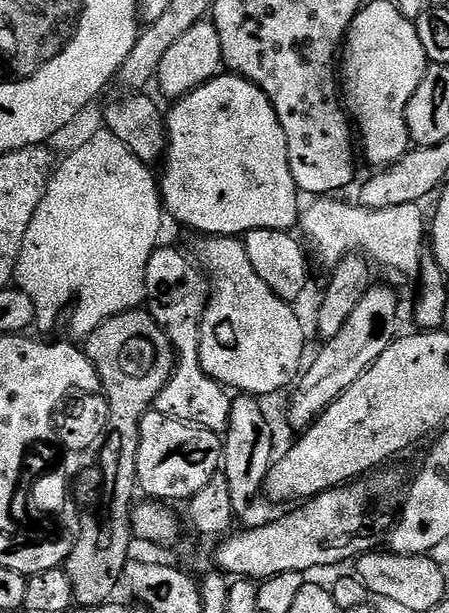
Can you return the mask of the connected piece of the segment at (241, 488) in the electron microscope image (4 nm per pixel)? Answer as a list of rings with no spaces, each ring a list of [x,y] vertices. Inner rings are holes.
[[[238,395],[231,406],[229,427],[223,433],[223,475],[231,490],[231,506],[237,514],[241,514],[257,495],[262,495],[265,479],[275,459],[273,432],[269,429],[269,420],[265,417],[261,404],[262,401],[256,396]]]

